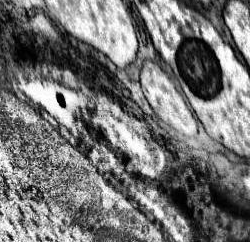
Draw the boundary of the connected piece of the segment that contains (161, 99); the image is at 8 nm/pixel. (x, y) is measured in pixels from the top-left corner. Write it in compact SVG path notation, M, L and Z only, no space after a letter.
M146 60L140 72L140 84L146 100L150 102L156 116L170 128L184 136L196 136L198 122L186 98L178 92L170 76L160 68L160 64Z

